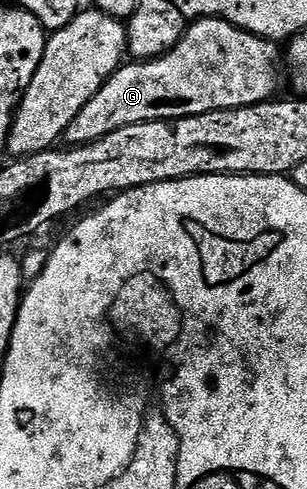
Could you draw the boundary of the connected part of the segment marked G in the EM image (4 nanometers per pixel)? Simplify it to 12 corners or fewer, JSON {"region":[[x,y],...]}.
{"region":[[217,16],[117,69],[66,145],[266,103],[281,50]]}

